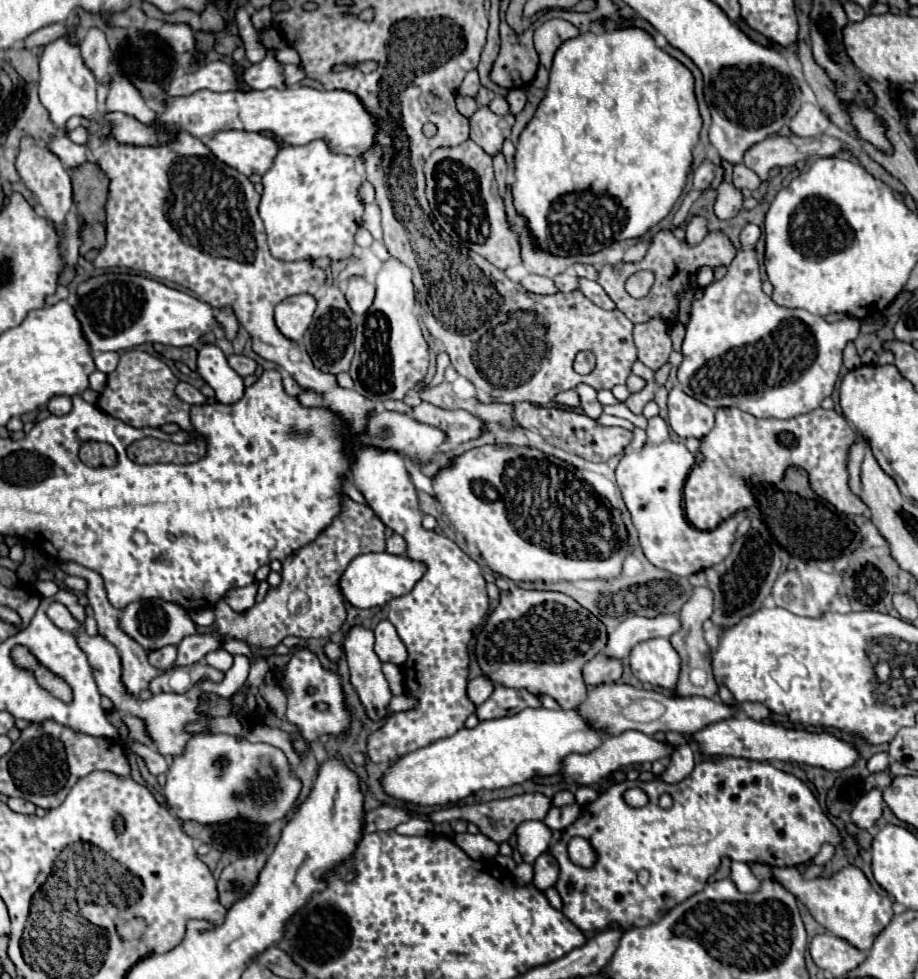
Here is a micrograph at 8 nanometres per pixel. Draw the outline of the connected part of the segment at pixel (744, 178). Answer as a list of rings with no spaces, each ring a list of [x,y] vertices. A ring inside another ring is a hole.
[[[737,164],[735,168],[733,168],[733,184],[735,184],[735,188],[747,188],[747,190],[757,190],[759,186],[761,186],[761,180],[759,180],[759,176],[753,172],[753,170],[749,170],[745,164]]]

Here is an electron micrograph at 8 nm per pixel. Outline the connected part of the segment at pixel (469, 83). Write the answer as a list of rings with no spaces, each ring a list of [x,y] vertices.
[[[471,70],[471,72],[465,76],[465,80],[463,80],[463,84],[461,84],[459,92],[461,92],[461,94],[469,94],[469,96],[473,96],[473,98],[475,98],[475,94],[477,94],[479,86],[481,86],[481,84],[479,84],[477,70]]]

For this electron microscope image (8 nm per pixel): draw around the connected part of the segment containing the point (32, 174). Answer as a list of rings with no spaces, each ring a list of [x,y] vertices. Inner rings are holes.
[[[23,138],[21,140],[21,152],[19,152],[15,164],[17,164],[17,172],[19,172],[21,180],[37,196],[39,204],[43,206],[45,216],[57,224],[57,230],[59,232],[65,230],[65,222],[63,220],[65,220],[67,210],[71,210],[71,206],[73,206],[73,194],[71,194],[69,174],[63,168],[61,160],[49,148],[37,146],[33,138]]]

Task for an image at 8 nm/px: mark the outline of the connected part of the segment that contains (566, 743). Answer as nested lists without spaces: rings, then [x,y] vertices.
[[[529,708],[509,718],[479,722],[475,728],[461,728],[453,736],[401,756],[383,772],[381,786],[401,802],[447,806],[483,788],[507,788],[533,776],[557,774],[561,758],[595,750],[601,744],[601,736],[585,726],[577,710]]]

